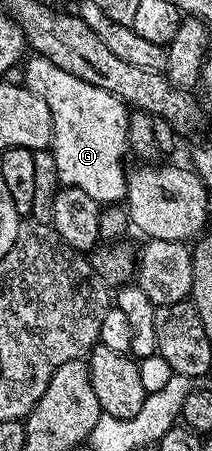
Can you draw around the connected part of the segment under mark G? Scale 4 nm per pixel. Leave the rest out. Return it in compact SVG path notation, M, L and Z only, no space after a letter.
M34 55L32 59L29 65L24 65L23 83L47 102L53 128L61 128L61 132L53 132L51 145L60 183L83 190L100 204L124 201L127 183L124 160L129 152L131 113L125 101L91 86L91 82L83 82L83 78L75 78L75 74L67 74L47 58Z

